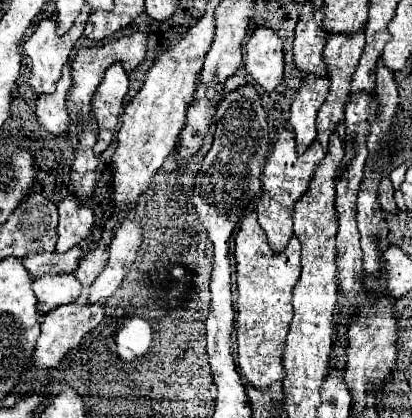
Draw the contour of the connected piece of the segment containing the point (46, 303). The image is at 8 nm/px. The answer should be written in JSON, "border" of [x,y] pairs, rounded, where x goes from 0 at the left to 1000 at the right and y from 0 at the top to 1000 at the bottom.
{"border":[[[177,653],[163,658],[104,658],[80,672],[80,696],[90,711],[90,739],[109,754],[124,739],[172,725],[197,701],[197,677]]]}

